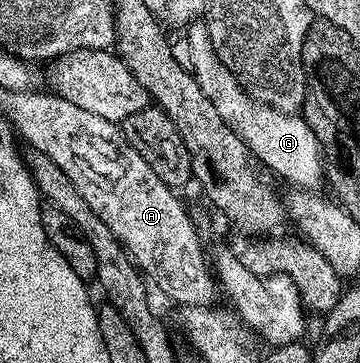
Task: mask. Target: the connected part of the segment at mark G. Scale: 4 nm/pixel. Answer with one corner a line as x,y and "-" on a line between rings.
195,19
185,26
184,40
192,51
190,69
196,83
200,83
200,91
204,91
208,99
212,99
212,107
216,107
220,119
224,119
224,123
232,127
232,131
236,131
238,138
250,148
251,154
267,170
270,168
276,176
291,181
299,190
317,190
318,181
320,185
324,177
324,154
312,127
308,127
306,118
274,109
265,101
251,97
238,77
216,55
210,38
210,27
205,20

